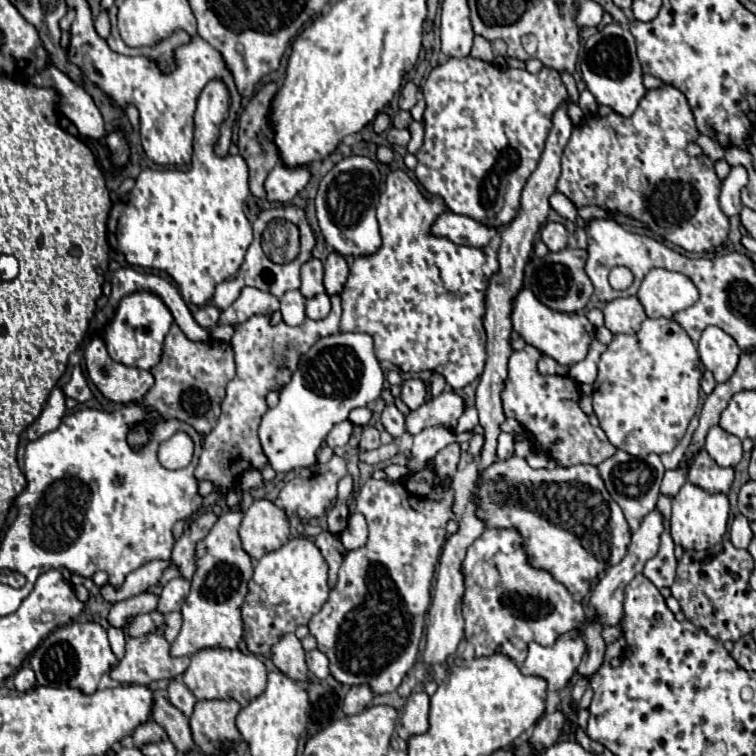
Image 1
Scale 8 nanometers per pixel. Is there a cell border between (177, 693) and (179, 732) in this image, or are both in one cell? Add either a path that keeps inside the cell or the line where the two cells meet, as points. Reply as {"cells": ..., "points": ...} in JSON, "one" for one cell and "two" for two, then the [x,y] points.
{"cells":"two","points":[[165,694],[170,703],[189,718]]}

